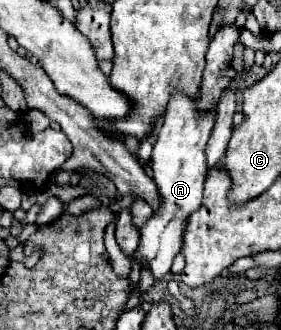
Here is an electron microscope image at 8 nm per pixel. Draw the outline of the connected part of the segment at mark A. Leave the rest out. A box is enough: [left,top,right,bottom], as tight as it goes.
[134,93,216,281]

